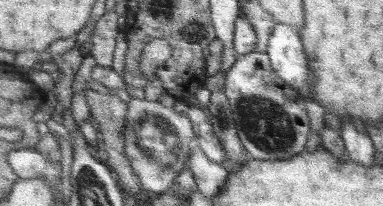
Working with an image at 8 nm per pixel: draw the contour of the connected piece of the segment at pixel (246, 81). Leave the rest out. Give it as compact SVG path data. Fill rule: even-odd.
M252 51L238 56L226 73L224 93L232 106L242 145L252 158L274 162L306 150L311 129L305 100L273 71L267 53Z

